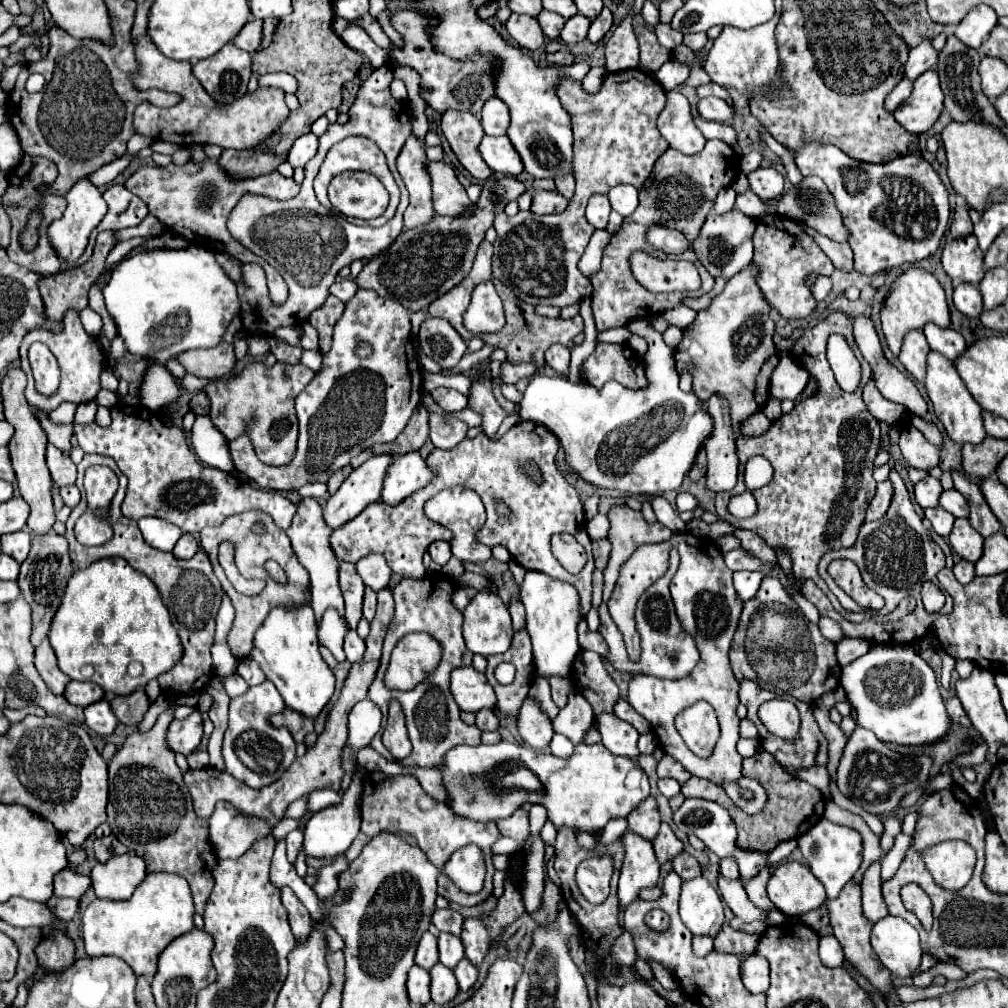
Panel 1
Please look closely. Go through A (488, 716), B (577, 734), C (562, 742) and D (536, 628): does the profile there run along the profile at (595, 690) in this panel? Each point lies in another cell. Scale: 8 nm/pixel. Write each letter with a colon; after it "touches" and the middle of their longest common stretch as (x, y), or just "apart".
A: apart
B: touches (585, 699)
C: apart
D: touches (572, 663)

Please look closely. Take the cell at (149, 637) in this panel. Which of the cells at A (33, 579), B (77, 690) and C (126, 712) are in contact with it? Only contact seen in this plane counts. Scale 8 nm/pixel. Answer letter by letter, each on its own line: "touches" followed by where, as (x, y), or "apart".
A: touches (60, 603)
B: touches (91, 681)
C: touches (127, 694)

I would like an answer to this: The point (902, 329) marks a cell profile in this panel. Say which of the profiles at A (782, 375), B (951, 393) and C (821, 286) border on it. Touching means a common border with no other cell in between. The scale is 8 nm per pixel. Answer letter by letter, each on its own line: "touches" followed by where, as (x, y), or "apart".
A: apart
B: apart
C: apart

